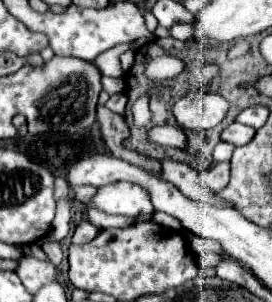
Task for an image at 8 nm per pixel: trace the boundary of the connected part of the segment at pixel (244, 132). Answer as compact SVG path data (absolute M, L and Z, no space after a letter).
M232 122L222 134L220 134L220 140L224 140L224 142L230 142L230 144L234 144L234 146L244 146L244 144L248 144L250 140L252 140L252 134L254 134L256 130L252 130L250 126L240 126L238 122Z

